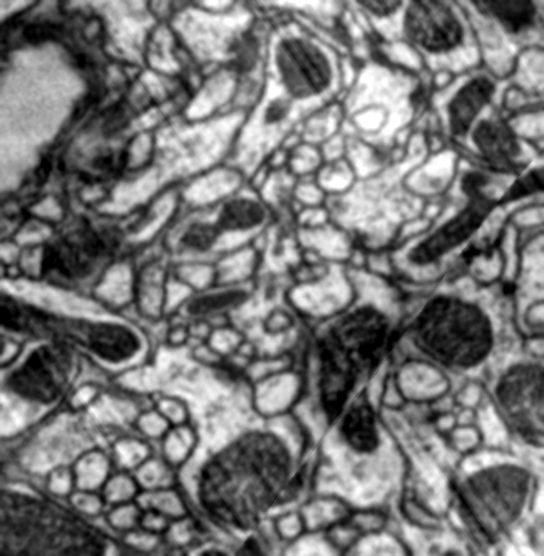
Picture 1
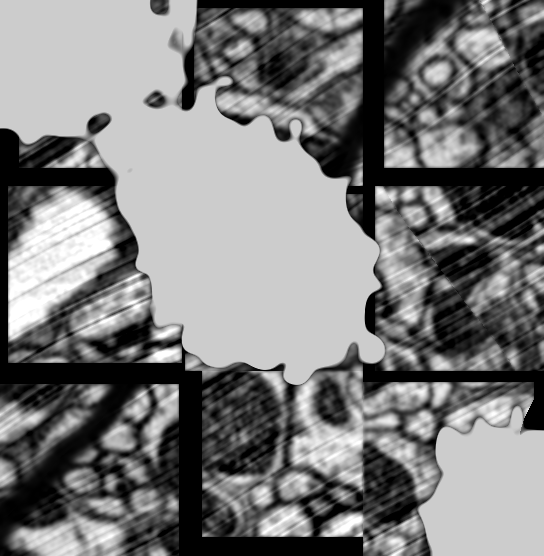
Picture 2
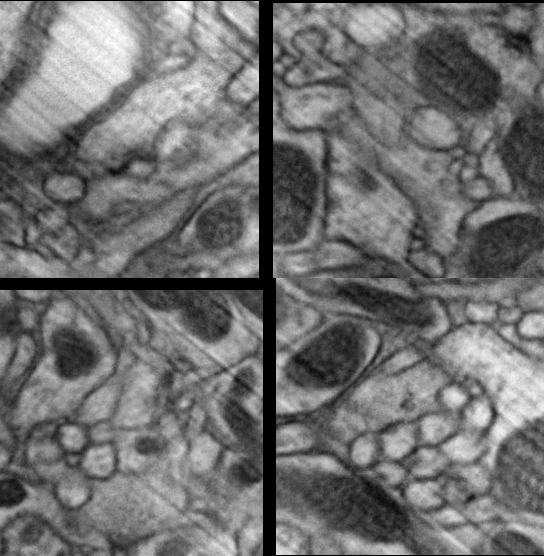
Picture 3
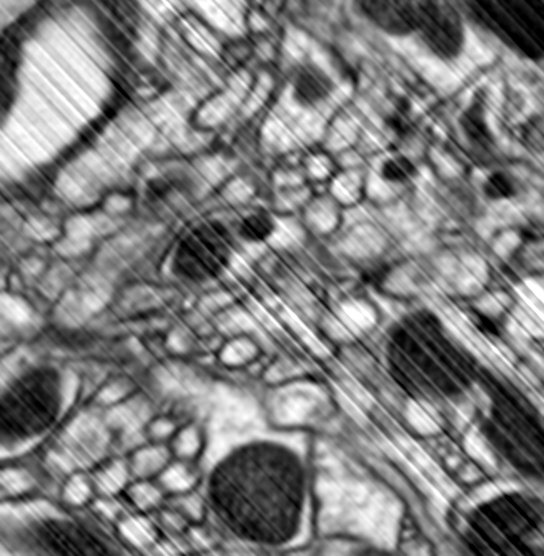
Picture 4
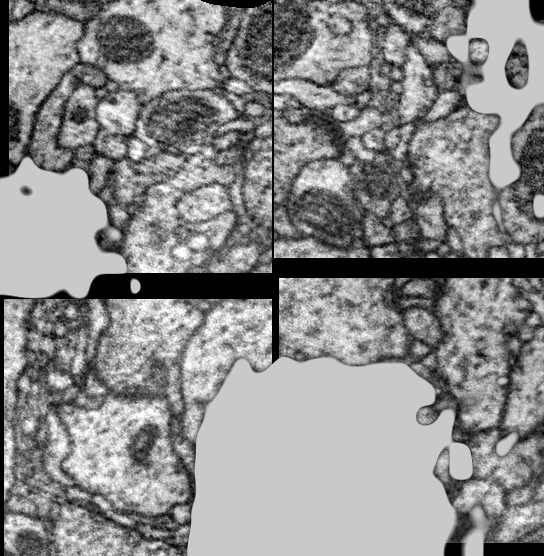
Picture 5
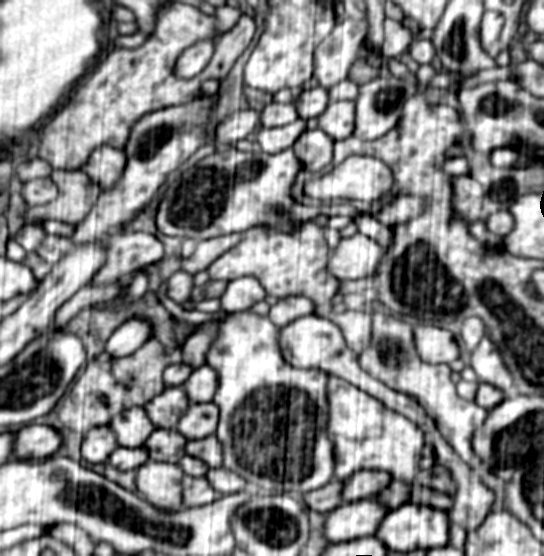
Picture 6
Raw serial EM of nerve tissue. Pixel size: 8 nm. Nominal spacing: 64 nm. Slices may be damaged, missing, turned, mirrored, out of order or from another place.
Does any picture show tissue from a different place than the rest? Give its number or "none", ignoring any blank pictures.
5

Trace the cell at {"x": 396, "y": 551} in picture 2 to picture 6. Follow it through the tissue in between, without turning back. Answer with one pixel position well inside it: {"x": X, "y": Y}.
{"x": 473, "y": 332}

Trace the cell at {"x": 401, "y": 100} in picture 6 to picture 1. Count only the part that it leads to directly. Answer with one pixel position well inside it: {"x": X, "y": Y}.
{"x": 366, "y": 161}

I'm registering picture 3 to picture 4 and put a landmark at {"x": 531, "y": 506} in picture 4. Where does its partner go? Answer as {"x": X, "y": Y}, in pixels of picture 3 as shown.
{"x": 543, "y": 226}

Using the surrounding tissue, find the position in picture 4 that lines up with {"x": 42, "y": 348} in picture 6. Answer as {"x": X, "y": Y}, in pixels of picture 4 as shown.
{"x": 35, "y": 387}

